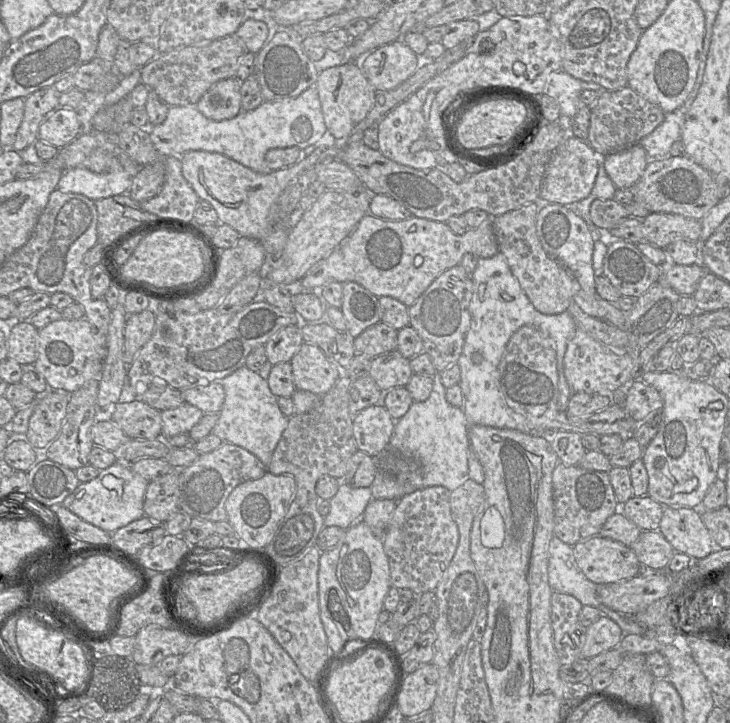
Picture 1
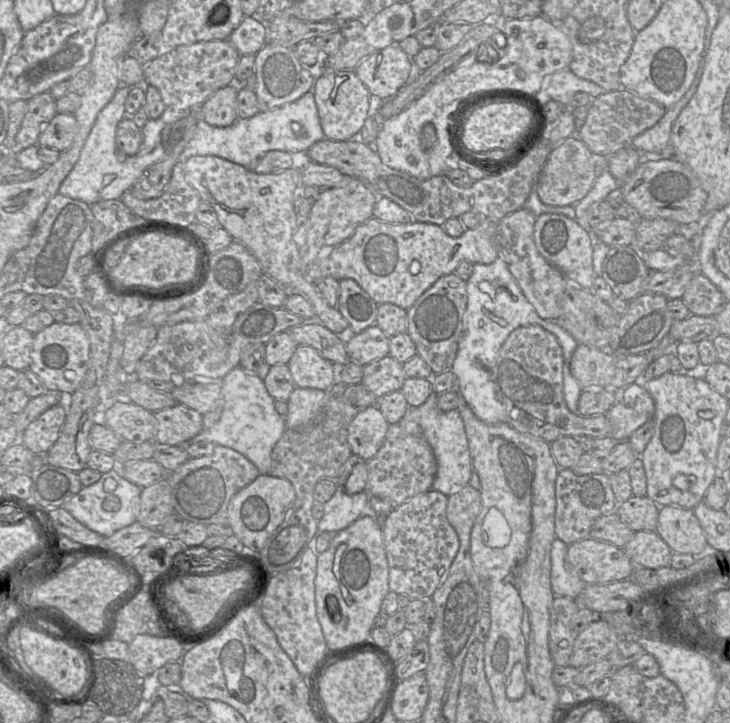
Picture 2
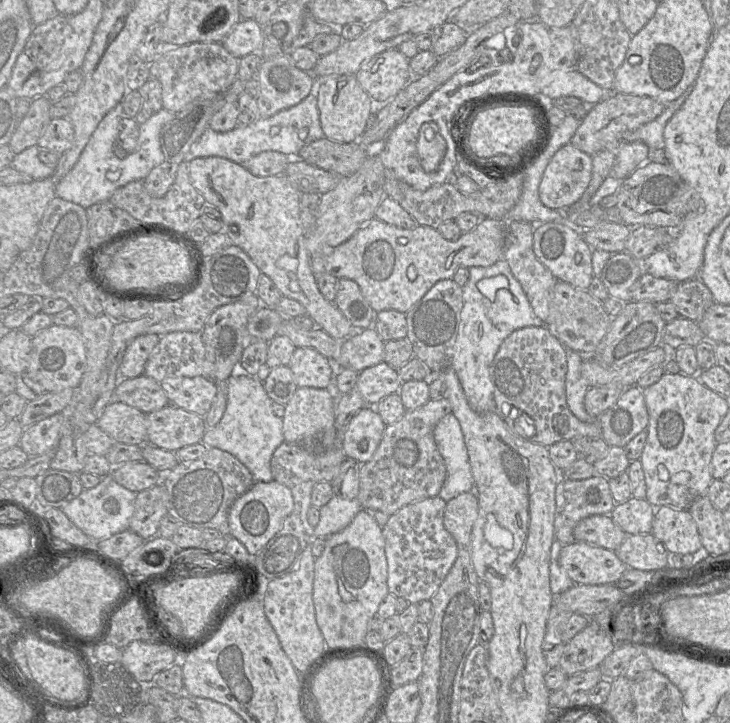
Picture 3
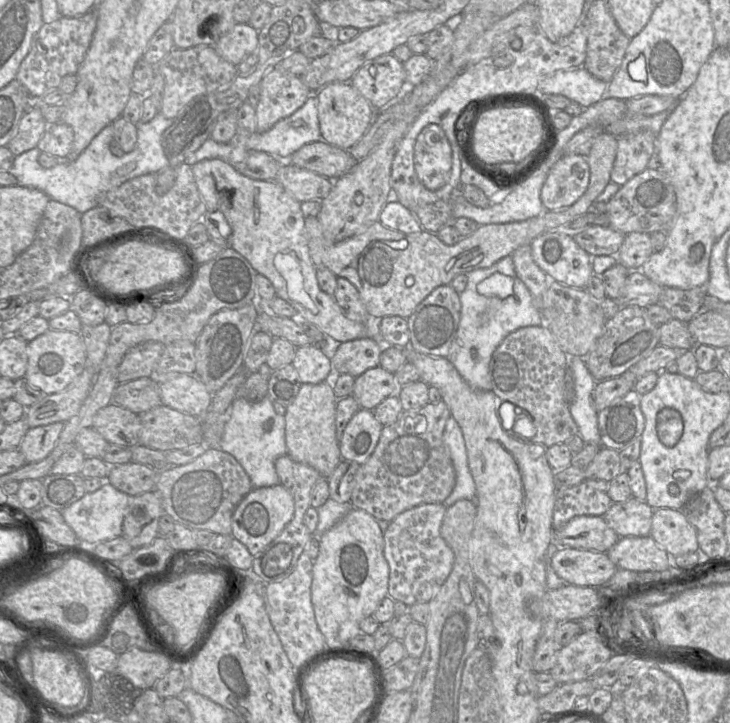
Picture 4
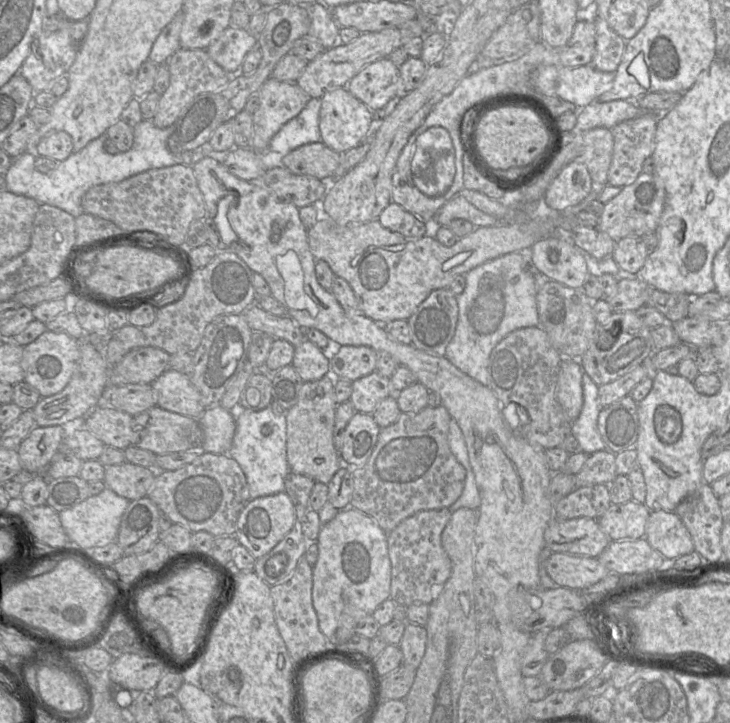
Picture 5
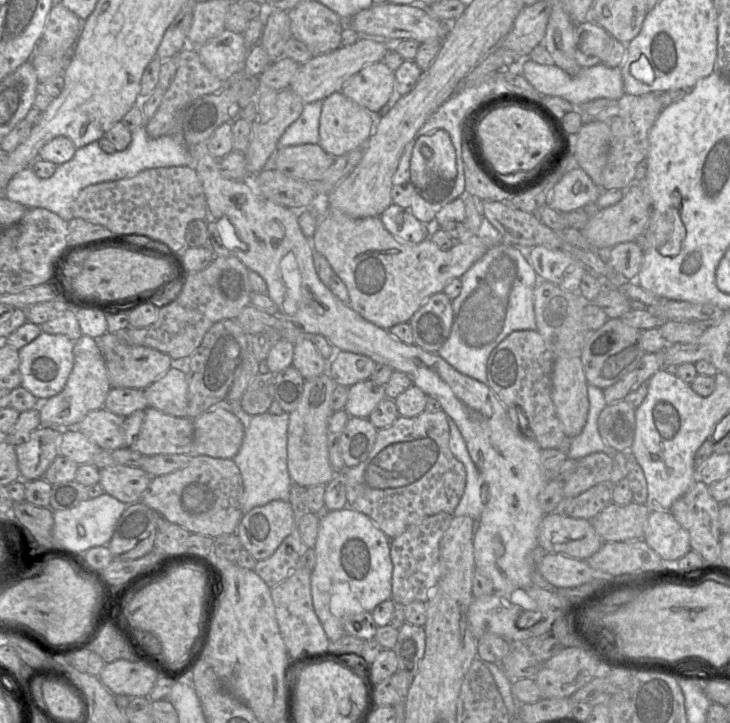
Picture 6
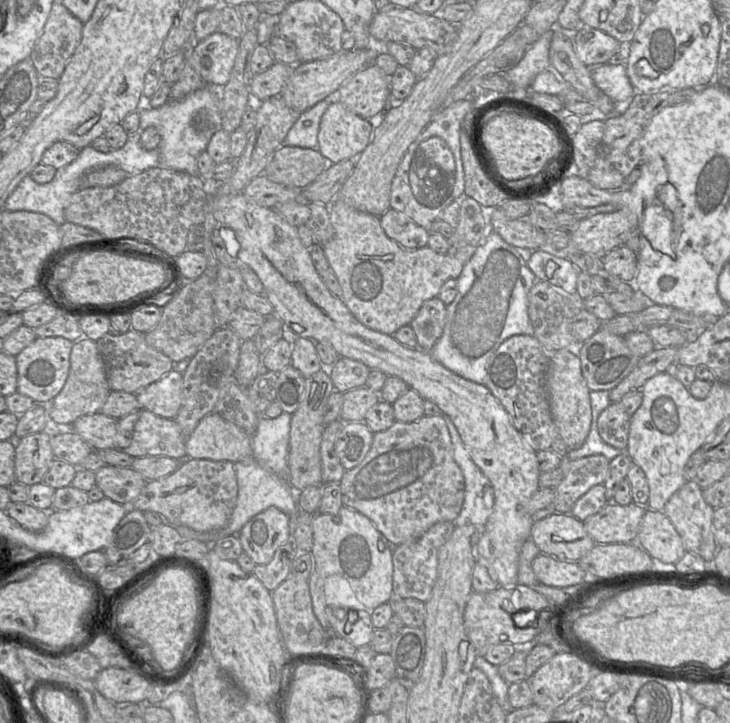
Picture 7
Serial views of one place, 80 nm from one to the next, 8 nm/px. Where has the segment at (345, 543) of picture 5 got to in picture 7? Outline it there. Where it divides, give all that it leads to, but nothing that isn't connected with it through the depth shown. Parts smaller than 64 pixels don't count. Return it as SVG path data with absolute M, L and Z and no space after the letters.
M342 506L338 513L316 513L312 515L314 567L309 577L309 589L313 612L321 626L332 635L332 628L326 616L327 605L330 609L343 608L354 611L371 612L378 606L388 603L393 594L393 546L375 527L372 521L358 511Z

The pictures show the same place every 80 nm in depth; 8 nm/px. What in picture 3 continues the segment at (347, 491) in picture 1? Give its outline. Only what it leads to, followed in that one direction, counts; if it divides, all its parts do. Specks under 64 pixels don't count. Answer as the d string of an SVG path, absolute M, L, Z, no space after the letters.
M334 495L327 504L320 507L320 520L317 526L314 528L314 536L328 537L342 531L352 522L357 513L359 513L362 509L363 507L357 498L344 499L338 495Z

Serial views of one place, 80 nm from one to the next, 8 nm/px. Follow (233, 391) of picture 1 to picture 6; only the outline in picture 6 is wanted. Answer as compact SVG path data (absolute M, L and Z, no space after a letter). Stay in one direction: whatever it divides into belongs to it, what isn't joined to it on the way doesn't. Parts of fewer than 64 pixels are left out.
M289 413L280 415L263 414L247 416L243 442L233 461L240 470L243 479L244 493L242 514L251 509L263 506L273 500L289 502L290 490L294 484L290 478L287 464L287 431Z

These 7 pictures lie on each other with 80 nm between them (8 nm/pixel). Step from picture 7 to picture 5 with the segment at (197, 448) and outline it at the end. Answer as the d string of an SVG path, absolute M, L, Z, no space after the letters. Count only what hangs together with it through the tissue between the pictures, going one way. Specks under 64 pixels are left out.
M216 404L206 408L197 419L203 432L203 451L227 454L236 431L236 420L231 412Z

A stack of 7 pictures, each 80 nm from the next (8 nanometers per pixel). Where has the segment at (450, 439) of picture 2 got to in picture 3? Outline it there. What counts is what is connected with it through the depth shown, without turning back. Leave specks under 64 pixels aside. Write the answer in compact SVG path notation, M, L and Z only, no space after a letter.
M452 412L437 423L434 439L447 471L439 496L448 502L475 486L461 425Z

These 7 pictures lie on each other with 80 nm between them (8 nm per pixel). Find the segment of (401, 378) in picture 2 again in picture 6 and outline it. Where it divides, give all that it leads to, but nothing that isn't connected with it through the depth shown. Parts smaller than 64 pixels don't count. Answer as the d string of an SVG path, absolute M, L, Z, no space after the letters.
M368 379L349 387L344 409L350 417L368 418L385 397L385 385Z

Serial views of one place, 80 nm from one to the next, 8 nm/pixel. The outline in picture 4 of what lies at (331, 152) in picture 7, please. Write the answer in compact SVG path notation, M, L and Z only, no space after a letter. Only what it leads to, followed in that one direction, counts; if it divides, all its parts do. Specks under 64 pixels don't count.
M350 82L330 83L317 91L317 97L322 139L335 147L350 150L369 129L373 107Z

